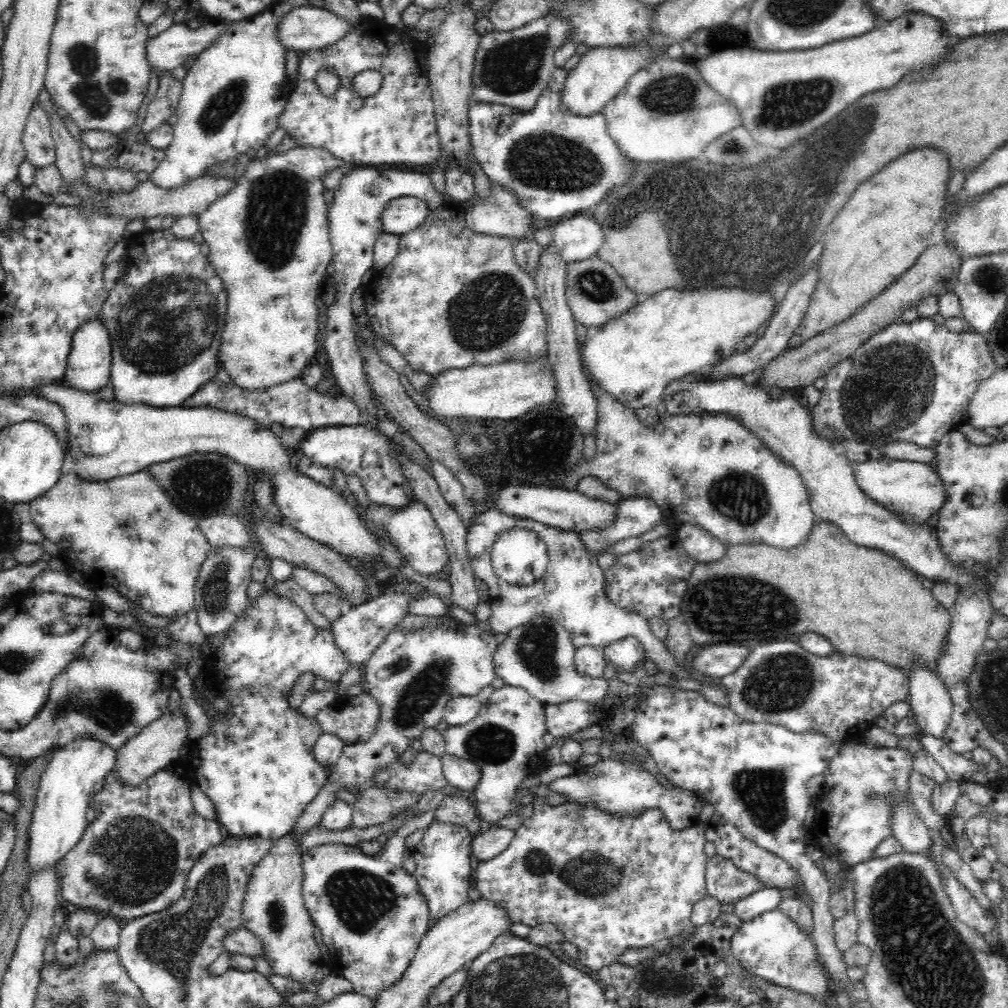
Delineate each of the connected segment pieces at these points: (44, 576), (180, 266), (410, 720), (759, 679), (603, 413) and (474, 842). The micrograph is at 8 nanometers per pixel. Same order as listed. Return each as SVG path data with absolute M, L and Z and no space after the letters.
M45 571L36 572L30 582L28 592L35 594L62 594L78 599L92 599L94 593L85 589L78 582L72 580L68 571Z
M171 229L150 231L145 230L144 233L132 234L125 238L127 244L126 252L127 275L120 284L117 284L106 297L99 312L99 319L105 324L105 328L109 332L111 340L111 349L113 352L113 366L111 368L111 379L109 384L112 385L114 391L114 399L122 405L148 405L154 408L174 408L185 404L185 400L194 395L198 388L205 384L206 380L216 376L216 362L219 358L216 356L218 346L220 344L220 336L222 336L222 328L224 328L224 314L226 314L226 291L220 283L220 279L214 275L214 269L210 265L209 258L202 256L200 246L194 244L192 239L180 239L174 236Z
M448 614L442 617L407 615L380 645L374 650L366 666L361 667L368 682L368 693L380 705L380 724L376 728L376 734L374 738L366 742L346 745L343 748L331 777L327 779L314 800L304 809L302 816L291 830L293 834L302 834L308 828L318 824L326 808L337 799L334 794L338 790L342 790L344 786L360 786L360 784L368 783L368 780L375 776L378 768L392 764L408 748L410 741L418 739L426 728L442 728L443 714L449 700L457 696L477 696L482 688L490 686L492 680L497 678L494 669L494 654L499 645L496 639L481 626L464 624L457 619L451 619Z
M776 640L756 646L738 670L722 677L720 682L729 707L741 721L778 724L795 734L815 732L836 743L860 742L874 725L874 720L894 702L904 701L909 692L908 675L901 670L893 670L880 660L844 656L835 651L826 657L812 656L796 642Z
M593 387L593 392L598 405L598 424L595 432L596 454L591 462L582 459L580 464L577 464L570 473L570 478L566 478L561 482L566 490L576 488L579 480L585 476L596 477L602 481L604 486L618 491L624 499L634 497L646 497L652 499L660 510L662 515L670 520L674 520L678 525L688 523L702 527L712 536L716 537L725 546L730 545L757 545L765 544L778 549L796 548L798 545L804 544L812 527L815 525L817 518L811 509L810 495L807 493L804 481L801 474L787 460L776 456L751 430L748 430L739 418L736 418L729 412L700 413L698 415L674 415L668 418L659 420L652 427L644 427L640 420L636 417L635 409L626 408L620 401L612 398L600 388Z
M513 823L493 826L483 834L474 835L471 840L471 856L480 863L486 862L506 850L514 835Z

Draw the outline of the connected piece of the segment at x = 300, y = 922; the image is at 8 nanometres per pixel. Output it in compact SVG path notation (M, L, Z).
M290 835L274 841L273 847L257 864L248 881L243 902L245 927L258 935L274 974L292 978L296 982L315 982L321 956L314 937L314 924L302 898L302 853L298 841Z

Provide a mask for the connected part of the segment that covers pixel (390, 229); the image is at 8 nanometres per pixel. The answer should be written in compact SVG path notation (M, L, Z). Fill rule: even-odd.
M413 196L395 198L388 203L381 221L385 232L402 236L418 228L429 215L427 202Z

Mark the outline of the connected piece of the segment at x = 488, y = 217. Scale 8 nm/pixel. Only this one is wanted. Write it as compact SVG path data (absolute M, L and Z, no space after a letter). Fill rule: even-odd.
M495 187L485 203L465 211L466 226L478 234L505 236L515 241L524 239L524 232L535 228L534 215L520 207L512 191Z

